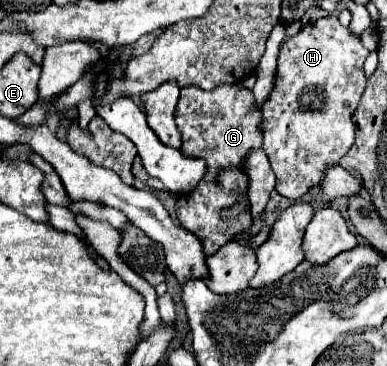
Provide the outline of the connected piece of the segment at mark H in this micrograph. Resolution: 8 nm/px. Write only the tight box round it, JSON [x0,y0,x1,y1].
[262,17,368,199]

